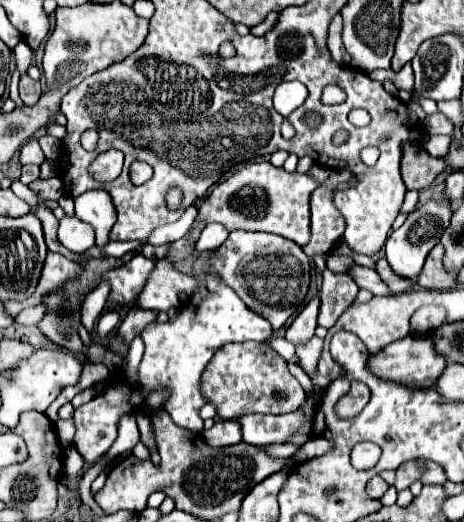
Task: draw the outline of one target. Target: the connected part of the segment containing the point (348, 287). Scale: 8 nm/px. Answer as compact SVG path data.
M329 269L323 273L323 287L319 291L321 297L321 307L319 307L319 317L317 325L329 329L339 315L345 311L345 307L356 299L359 287L356 285L351 275L343 273L331 273Z

